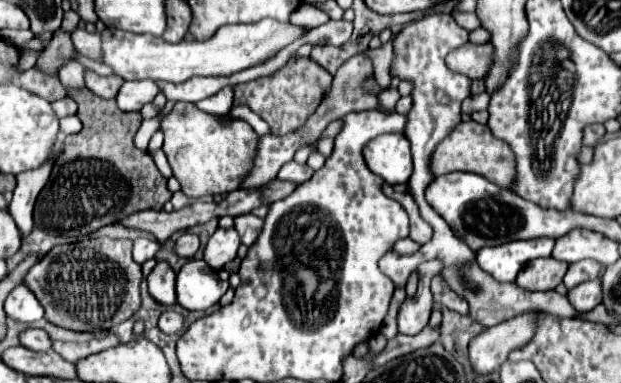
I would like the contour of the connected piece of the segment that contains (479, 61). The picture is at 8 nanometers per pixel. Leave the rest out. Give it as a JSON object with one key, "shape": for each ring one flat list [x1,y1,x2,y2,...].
{"shape":[[465,43,463,47,447,55,447,67,451,67,451,71,459,71,461,75,469,75,469,79,483,79,483,75,489,71,493,63,491,55,493,51,489,43,485,45]]}

